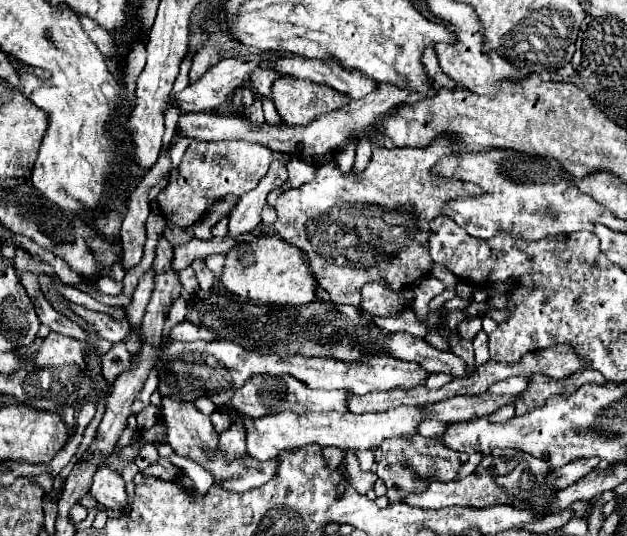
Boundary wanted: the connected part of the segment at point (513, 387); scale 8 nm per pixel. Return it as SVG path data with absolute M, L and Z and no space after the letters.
M513 376L513 378L507 378L507 380L495 382L487 392L491 396L503 396L503 394L517 394L517 392L521 392L525 388L527 388L527 378Z

